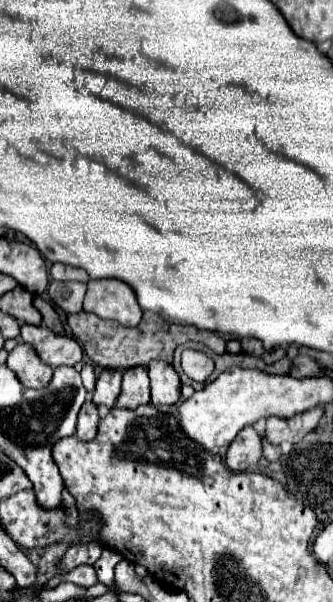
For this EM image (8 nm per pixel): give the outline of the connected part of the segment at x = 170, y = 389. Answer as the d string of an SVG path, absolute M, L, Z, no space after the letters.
M154 359L148 363L148 373L154 405L174 405L180 401L180 377L170 363Z

